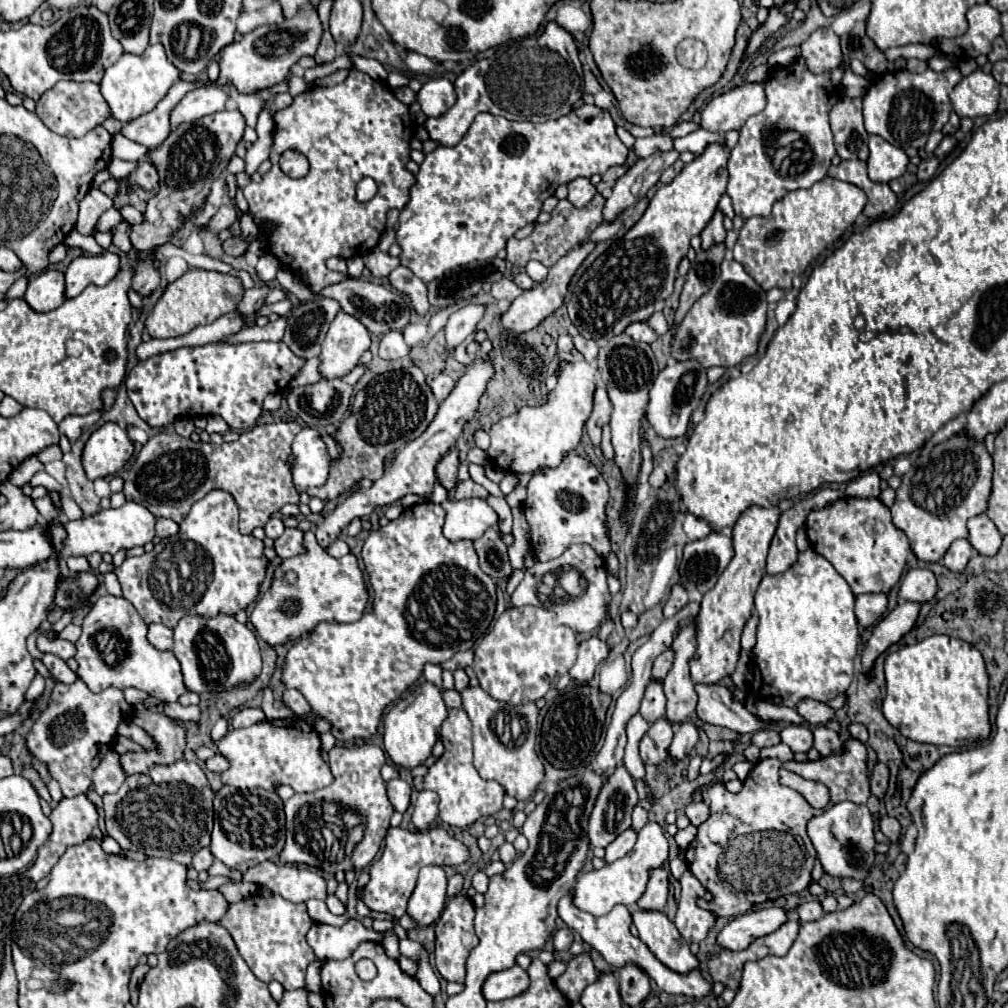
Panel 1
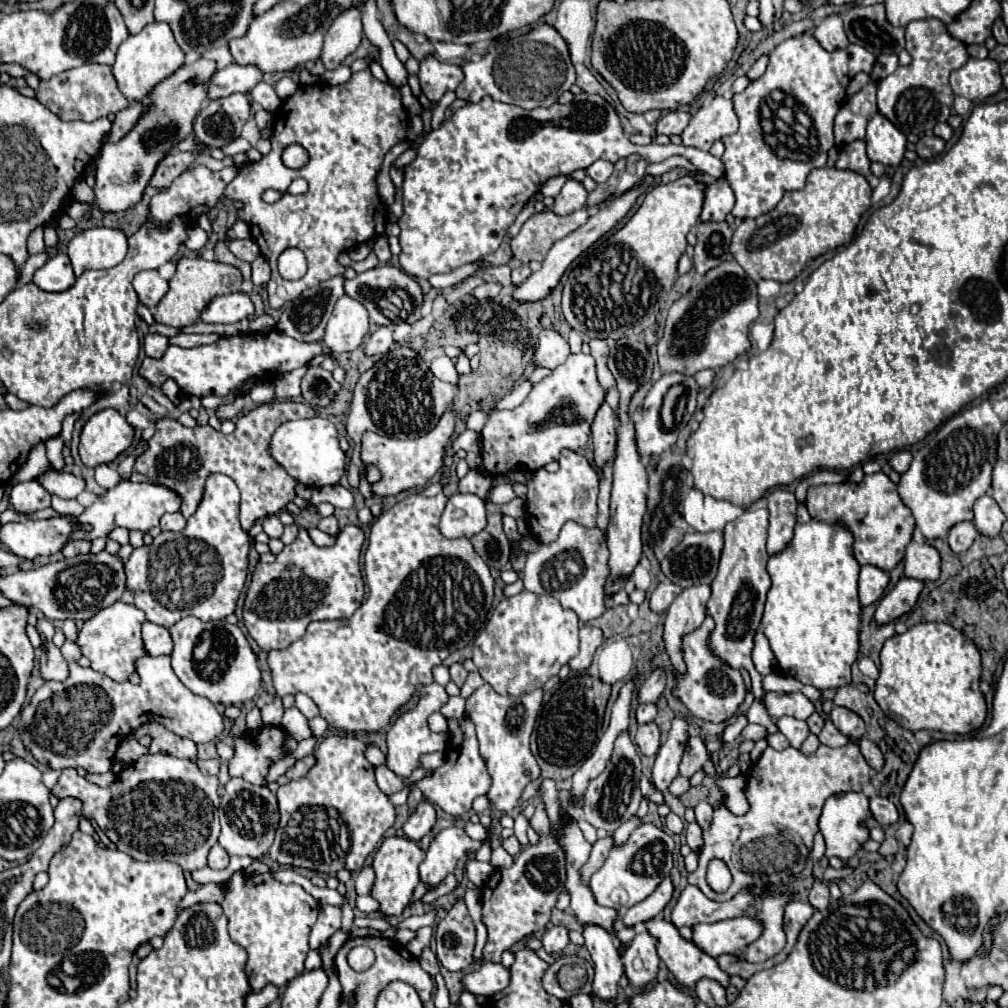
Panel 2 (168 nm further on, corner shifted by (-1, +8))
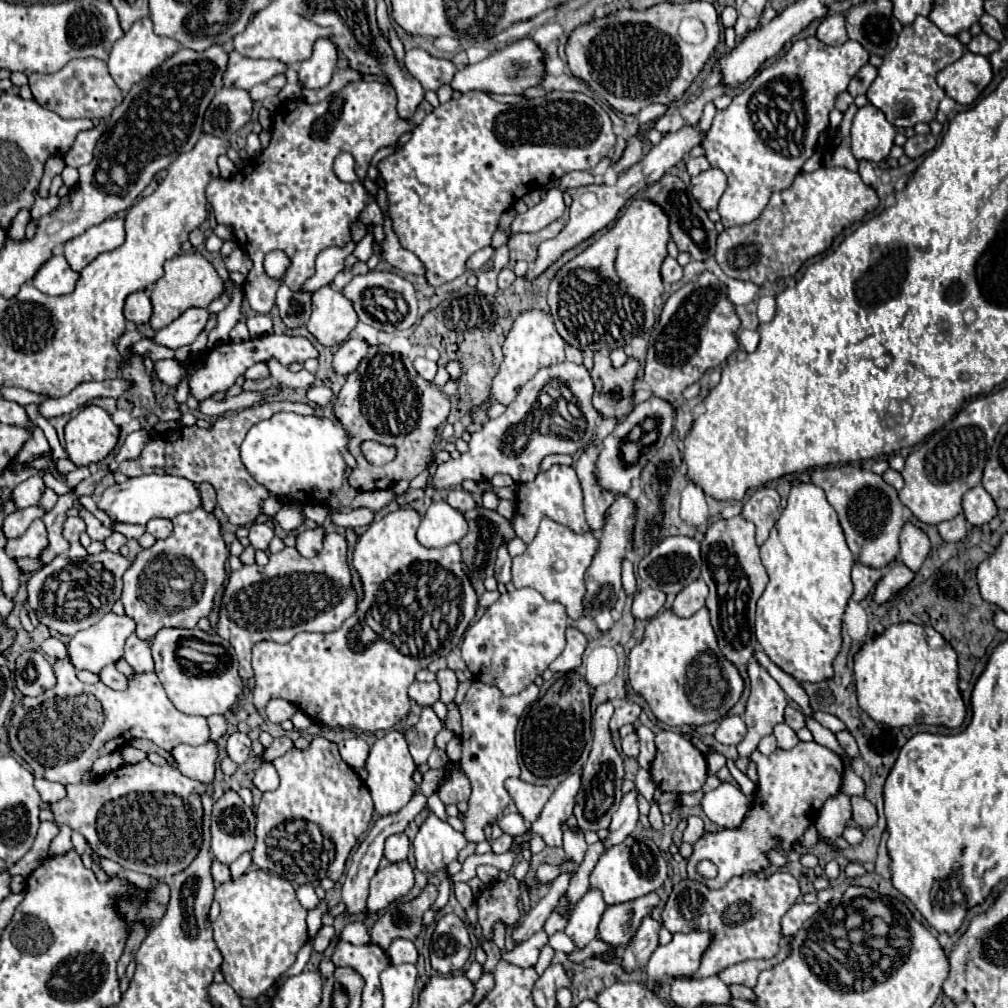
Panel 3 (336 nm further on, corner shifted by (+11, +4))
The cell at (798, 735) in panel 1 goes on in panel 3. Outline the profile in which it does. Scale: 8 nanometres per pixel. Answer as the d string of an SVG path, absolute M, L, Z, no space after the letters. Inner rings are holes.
M780 723L774 727L774 737L778 739L780 749L792 749L798 743L796 731L792 731L792 727L788 727L786 723Z

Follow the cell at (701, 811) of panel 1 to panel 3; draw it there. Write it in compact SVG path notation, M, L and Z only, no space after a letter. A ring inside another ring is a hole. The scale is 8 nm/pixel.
M688 817L688 827L684 829L684 841L688 843L696 843L696 839L700 839L700 835L704 833L704 823L700 817Z

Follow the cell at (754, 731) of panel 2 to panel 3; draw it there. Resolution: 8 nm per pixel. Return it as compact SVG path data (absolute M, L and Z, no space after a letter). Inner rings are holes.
M738 715L724 717L714 733L714 737L724 745L738 745L746 735L746 725Z

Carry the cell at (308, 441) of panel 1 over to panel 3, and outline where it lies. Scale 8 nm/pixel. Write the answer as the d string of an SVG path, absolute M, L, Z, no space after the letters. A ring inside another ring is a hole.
M276 413L248 431L242 443L242 463L282 503L316 505L326 501L342 485L346 469L342 453L346 447L348 435L340 423L314 415Z

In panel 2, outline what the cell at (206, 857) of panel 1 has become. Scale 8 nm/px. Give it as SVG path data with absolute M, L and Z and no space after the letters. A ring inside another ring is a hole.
M218 843L210 849L208 867L212 867L212 869L226 869L228 867L228 853Z

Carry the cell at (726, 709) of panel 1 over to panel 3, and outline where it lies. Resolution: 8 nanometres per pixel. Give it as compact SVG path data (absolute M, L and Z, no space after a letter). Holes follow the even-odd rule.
M706 607L688 619L676 617L672 609L656 615L648 623L642 643L630 651L628 681L648 701L658 721L670 727L696 727L726 717L744 689L738 669L716 647Z

